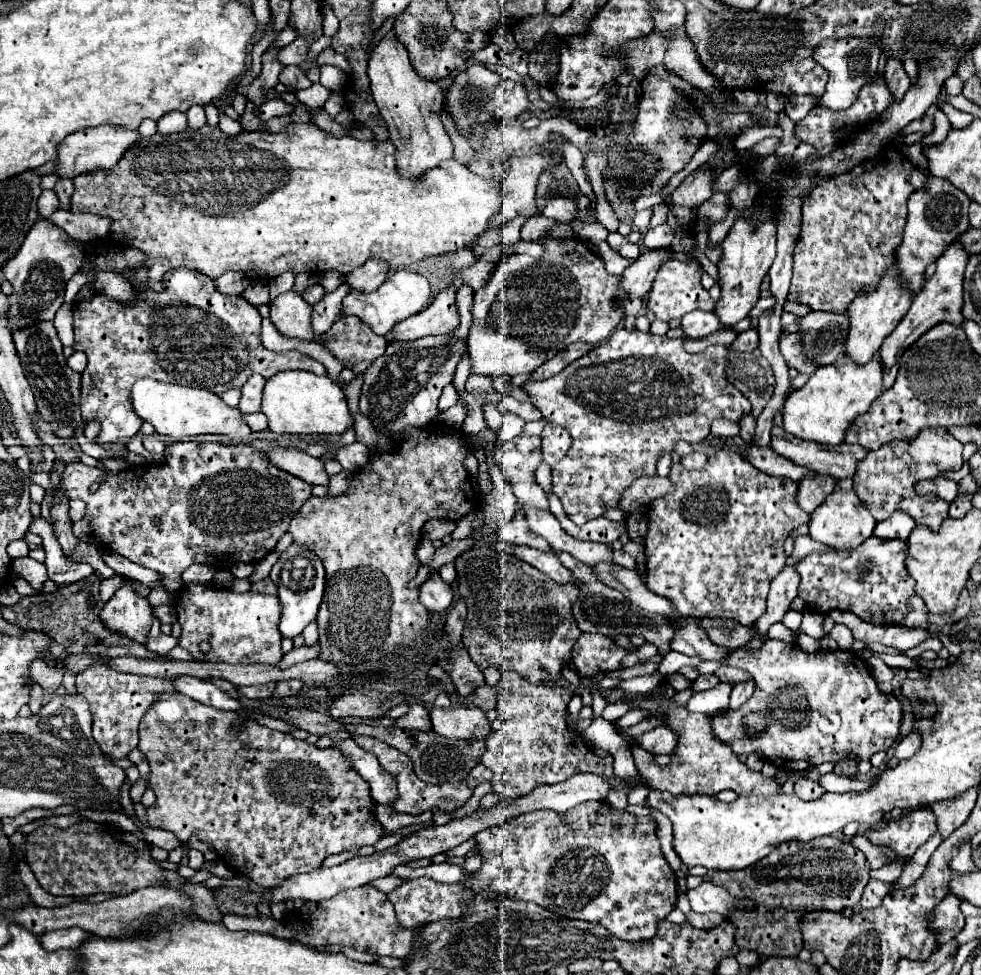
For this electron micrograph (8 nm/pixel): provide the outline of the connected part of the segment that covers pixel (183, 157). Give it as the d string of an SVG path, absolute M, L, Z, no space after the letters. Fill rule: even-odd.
M290 122L278 134L270 134L270 132L260 130L260 132L240 132L238 136L228 136L218 126L204 124L198 130L186 128L180 134L168 134L168 136L154 134L150 138L140 138L140 142L134 148L140 150L140 154L136 154L136 158L132 158L132 162L128 162L128 152L126 152L124 158L120 158L120 162L112 170L94 172L94 174L74 178L76 190L72 194L70 212L74 212L74 214L88 212L88 214L98 214L102 218L110 218L112 220L110 232L106 234L104 240L108 242L110 234L116 232L116 234L122 234L130 240L128 246L146 254L144 266L150 272L148 272L148 282L144 288L148 288L148 290L164 290L164 282L162 282L164 274L174 268L196 270L196 272L206 274L212 280L222 276L224 272L244 272L252 280L272 280L278 274L288 272L288 270L294 274L302 274L302 272L318 274L318 272L326 272L326 270L336 270L342 276L346 276L348 272L362 266L366 260L380 258L380 260L386 260L390 264L390 268L396 270L402 266L416 264L428 256L436 256L436 254L444 254L444 252L452 252L456 248L468 246L476 236L480 236L482 232L488 230L488 222L500 210L500 202L502 202L502 196L494 188L492 182L470 172L466 166L462 166L456 160L446 160L438 168L426 172L420 180L410 180L410 178L404 178L398 174L398 170L394 166L394 144L390 140L386 140L386 142L366 140L364 142L364 140L356 140L352 136L336 138L336 136L320 130L314 124Z

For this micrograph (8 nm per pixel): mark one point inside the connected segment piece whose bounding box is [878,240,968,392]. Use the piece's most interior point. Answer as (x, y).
(941, 300)

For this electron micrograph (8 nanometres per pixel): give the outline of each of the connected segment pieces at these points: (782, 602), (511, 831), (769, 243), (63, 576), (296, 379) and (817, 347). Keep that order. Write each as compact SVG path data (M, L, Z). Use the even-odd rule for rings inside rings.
M784 568L774 580L772 580L772 588L768 594L768 608L766 614L762 614L756 622L754 622L754 632L758 634L766 634L768 628L776 622L782 622L784 614L790 610L792 600L798 596L798 584L800 584L800 576L796 572L796 568Z
M582 802L562 816L550 810L522 814L506 822L506 826L488 828L474 836L482 856L482 868L470 874L468 886L474 894L504 894L508 898L536 902L564 918L600 924L626 942L650 940L656 934L658 922L676 906L678 890L676 874L660 852L656 828L654 818L614 810L608 802Z
M736 220L732 230L728 232L726 240L722 242L724 256L718 262L720 270L720 290L722 296L716 302L716 314L724 324L736 324L738 320L746 318L748 312L760 298L760 284L768 274L774 258L776 258L776 220L764 222L744 222Z
M36 518L32 524L30 524L30 532L36 532L38 536L42 536L44 540L44 552L46 552L46 568L48 568L48 576L54 584L58 586L66 586L66 584L74 584L78 580L84 580L88 578L90 574L94 574L94 568L86 562L80 562L80 564L72 564L62 548L60 548L60 542L56 540L54 536L54 530L52 526L44 520L44 518Z
M278 372L266 380L262 412L268 416L270 430L276 434L344 434L354 426L354 418L348 412L348 404L342 388L328 376L316 376L312 372Z
M810 312L798 318L798 332L804 338L804 352L816 366L832 364L838 354L844 352L844 342L848 338L848 316Z

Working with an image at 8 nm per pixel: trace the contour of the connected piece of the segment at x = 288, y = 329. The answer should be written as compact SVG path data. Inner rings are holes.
M294 290L284 292L274 302L270 302L270 320L284 338L314 342L316 338L312 332L310 318L312 318L312 306L306 304L302 294Z

